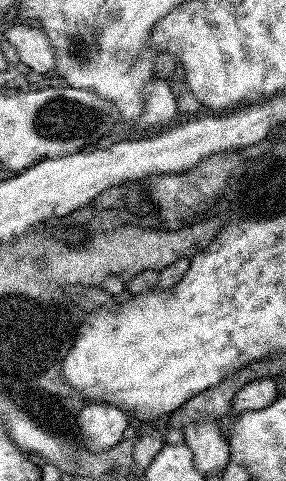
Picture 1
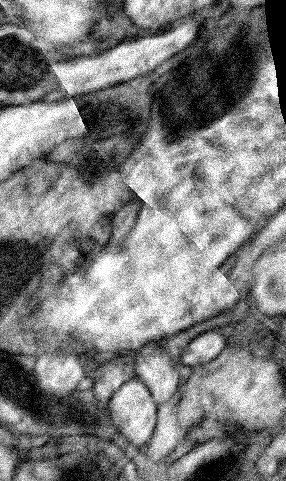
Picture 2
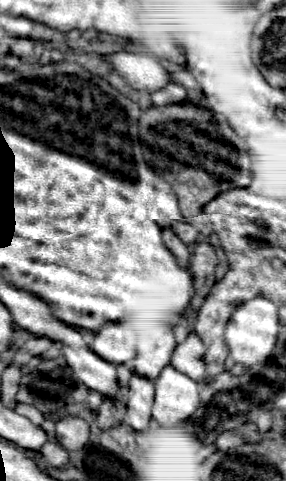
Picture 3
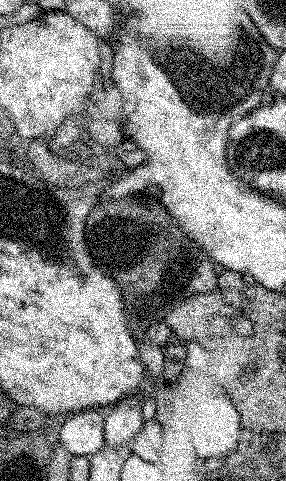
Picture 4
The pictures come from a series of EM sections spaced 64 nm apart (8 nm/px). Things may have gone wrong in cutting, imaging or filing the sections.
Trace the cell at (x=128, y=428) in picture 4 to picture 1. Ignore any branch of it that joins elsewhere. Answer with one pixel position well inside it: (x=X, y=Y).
(x=210, y=449)

